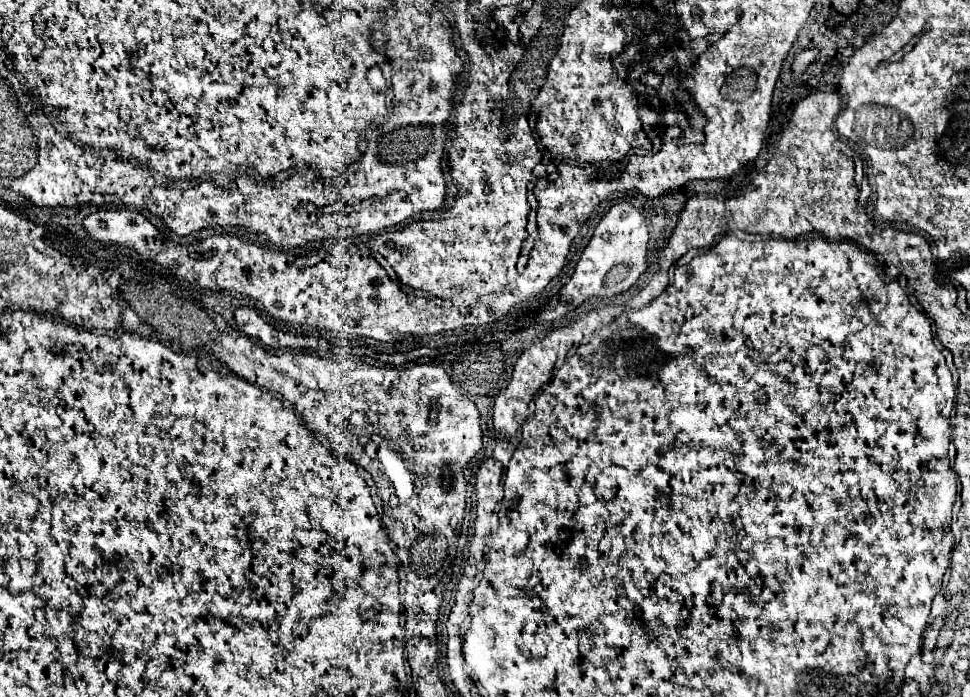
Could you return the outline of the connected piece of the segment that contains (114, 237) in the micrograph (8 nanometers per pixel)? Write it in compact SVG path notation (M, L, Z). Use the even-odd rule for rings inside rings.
M97 210L93 214L89 214L85 220L83 220L83 226L85 230L89 232L89 236L93 236L95 240L103 242L103 244L123 244L123 246L129 246L129 248L135 248L131 246L131 242L135 244L135 240L143 240L143 236L155 236L159 230L139 212L133 212L133 210Z

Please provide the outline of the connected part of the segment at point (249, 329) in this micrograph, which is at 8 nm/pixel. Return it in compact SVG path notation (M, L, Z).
M237 308L235 322L249 338L255 338L271 348L301 348L303 344L305 350L309 350L309 338L303 338L303 332L285 334L281 330L275 330L273 326L263 322L261 316L251 308Z

